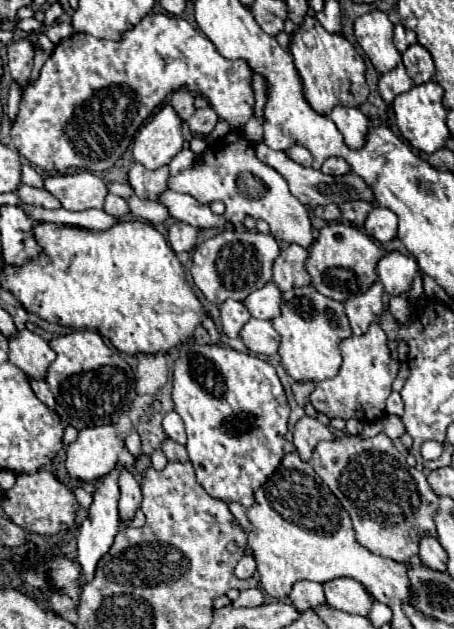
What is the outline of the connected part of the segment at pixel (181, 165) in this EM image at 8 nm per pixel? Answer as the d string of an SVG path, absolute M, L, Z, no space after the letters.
M184 149L184 151L180 151L172 161L170 161L170 173L172 175L178 175L180 171L184 171L184 169L190 169L192 165L196 163L196 155L190 151L190 149Z

